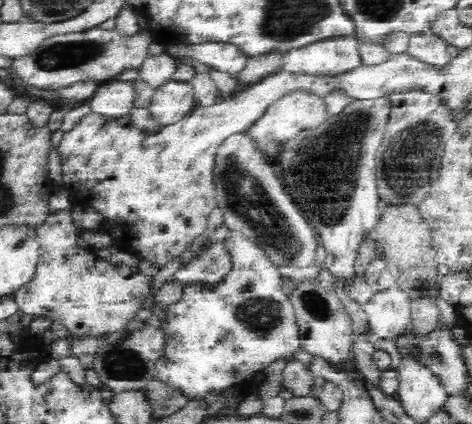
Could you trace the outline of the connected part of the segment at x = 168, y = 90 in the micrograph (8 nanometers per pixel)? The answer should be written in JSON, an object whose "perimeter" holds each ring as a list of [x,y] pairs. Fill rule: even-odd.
{"perimeter":[[[169,81],[154,88],[146,108],[157,124],[165,126],[182,120],[195,107],[194,90],[189,83]]]}

